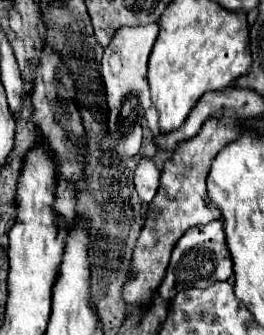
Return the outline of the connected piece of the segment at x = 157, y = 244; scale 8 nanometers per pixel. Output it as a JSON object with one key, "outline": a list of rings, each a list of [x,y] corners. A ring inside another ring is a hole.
{"outline":[[[207,119],[201,131],[187,141],[181,141],[173,151],[171,159],[165,161],[161,171],[161,183],[155,199],[149,205],[147,221],[141,229],[141,235],[135,243],[135,251],[131,257],[131,273],[127,283],[123,285],[123,301],[135,309],[141,309],[151,303],[153,293],[161,285],[165,277],[165,269],[171,259],[171,251],[175,243],[185,235],[187,229],[195,225],[207,225],[215,219],[221,219],[221,211],[209,201],[205,179],[209,175],[211,161],[215,155],[231,141],[239,137],[239,121],[231,119]]]}

